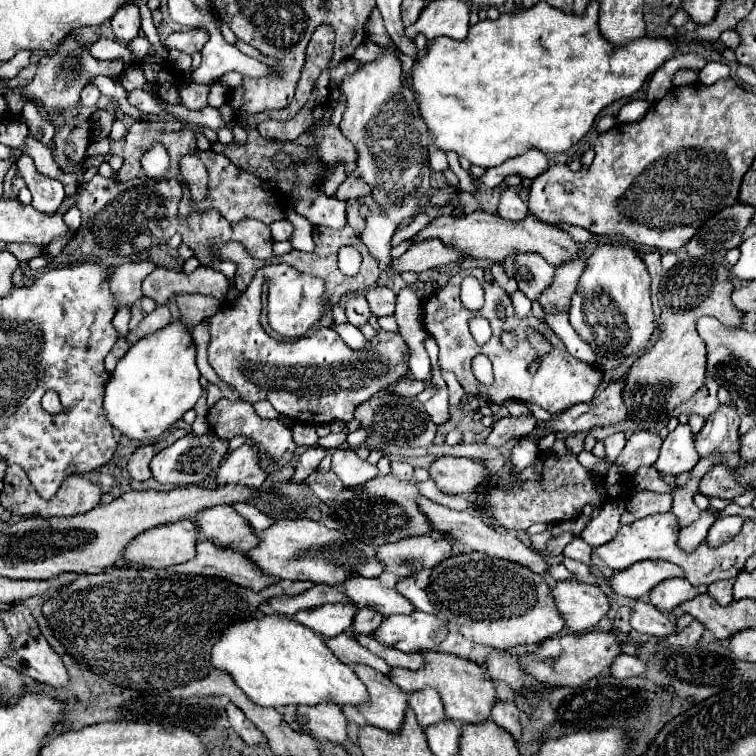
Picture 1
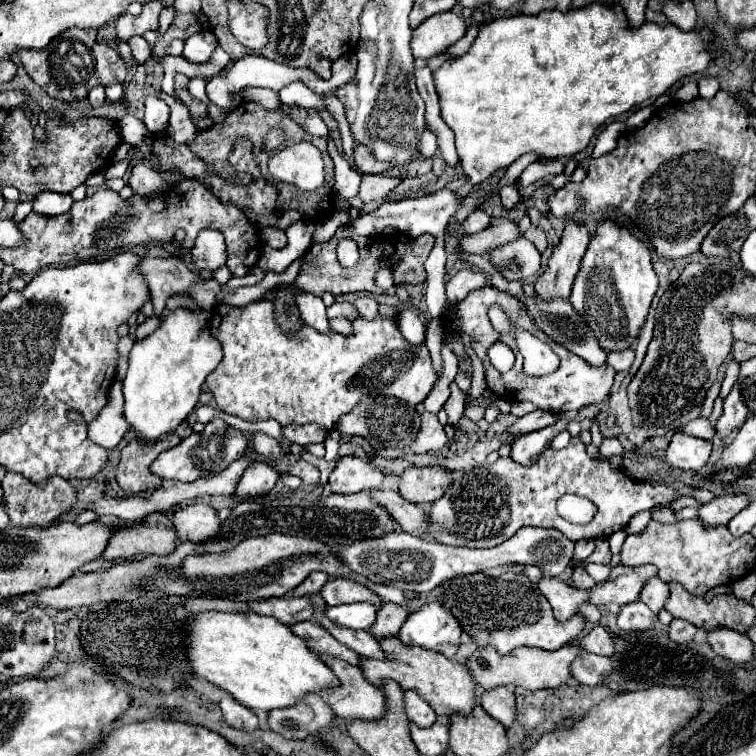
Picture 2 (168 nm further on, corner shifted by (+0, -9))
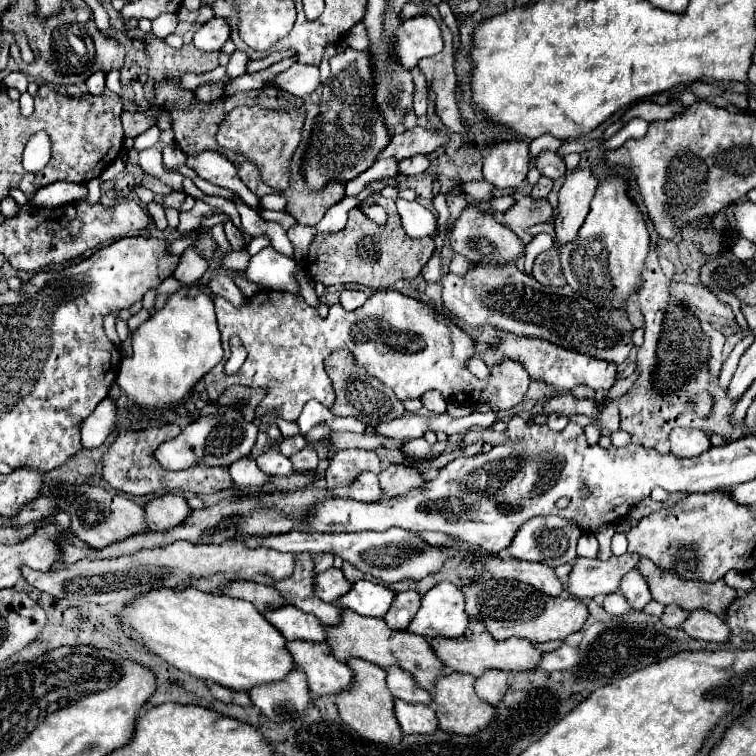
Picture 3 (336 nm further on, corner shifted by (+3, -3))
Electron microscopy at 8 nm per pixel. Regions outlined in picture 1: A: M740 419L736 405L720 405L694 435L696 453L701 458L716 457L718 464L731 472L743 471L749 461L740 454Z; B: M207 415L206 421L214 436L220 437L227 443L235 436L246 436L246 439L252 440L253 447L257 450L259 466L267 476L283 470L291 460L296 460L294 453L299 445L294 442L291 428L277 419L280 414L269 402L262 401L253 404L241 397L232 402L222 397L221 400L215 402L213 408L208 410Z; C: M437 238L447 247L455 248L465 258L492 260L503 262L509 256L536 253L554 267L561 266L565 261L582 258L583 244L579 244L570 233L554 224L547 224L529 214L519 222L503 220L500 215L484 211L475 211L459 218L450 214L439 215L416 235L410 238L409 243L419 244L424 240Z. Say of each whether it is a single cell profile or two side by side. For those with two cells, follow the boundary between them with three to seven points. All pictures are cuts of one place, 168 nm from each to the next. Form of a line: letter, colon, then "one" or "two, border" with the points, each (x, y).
A: one
B: two, border (254, 404), (253, 408), (261, 417), (277, 419)
C: one

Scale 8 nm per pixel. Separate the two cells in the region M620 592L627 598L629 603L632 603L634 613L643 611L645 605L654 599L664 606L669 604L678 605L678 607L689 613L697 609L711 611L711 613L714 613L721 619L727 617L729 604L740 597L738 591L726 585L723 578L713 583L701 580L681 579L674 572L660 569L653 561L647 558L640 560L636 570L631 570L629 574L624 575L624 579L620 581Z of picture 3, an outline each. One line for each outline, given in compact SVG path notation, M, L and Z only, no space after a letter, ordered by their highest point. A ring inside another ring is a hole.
M642 558L636 569L639 569L639 571L644 574L645 580L649 584L651 595L656 602L664 606L669 604L678 605L678 607L681 607L681 609L689 613L697 609L703 609L711 611L711 613L714 613L717 617L724 619L724 617L727 617L729 604L740 597L738 591L726 585L723 578L713 583L701 580L681 579L677 574L674 574L674 572L660 569L653 561L647 558Z
M639 569L629 571L620 581L620 592L632 603L634 613L643 611L649 601L653 600L649 584Z

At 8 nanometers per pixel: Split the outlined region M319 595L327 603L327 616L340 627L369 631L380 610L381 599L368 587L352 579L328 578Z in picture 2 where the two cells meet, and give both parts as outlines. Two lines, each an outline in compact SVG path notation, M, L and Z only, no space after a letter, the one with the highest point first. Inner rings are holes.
M345 576L328 578L328 582L320 589L319 595L330 607L363 601L373 604L382 603L380 597L368 587Z
M366 601L350 604L327 606L327 616L333 624L340 627L369 631L377 618L381 604Z

